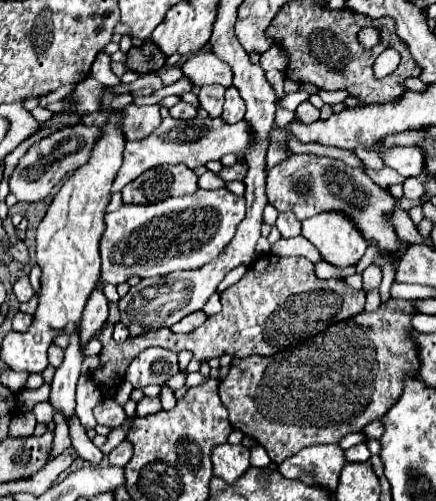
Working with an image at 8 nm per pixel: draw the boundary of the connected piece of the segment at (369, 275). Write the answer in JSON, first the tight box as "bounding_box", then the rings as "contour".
{"bounding_box":[362,264,382,292],"contour":[[[370,264],[364,272],[362,272],[362,292],[370,292],[374,290],[382,280],[382,272],[376,264]]]}

